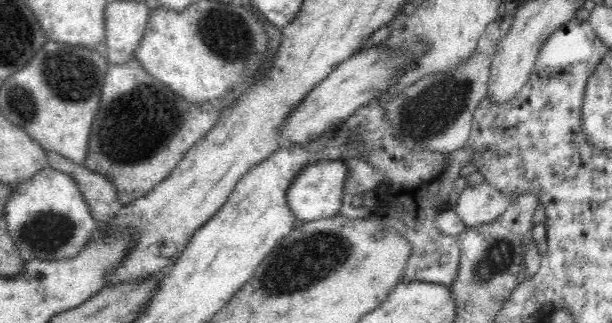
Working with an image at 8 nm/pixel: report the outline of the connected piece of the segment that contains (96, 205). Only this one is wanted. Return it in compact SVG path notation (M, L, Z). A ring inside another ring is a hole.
M46 151L46 155L51 168L68 174L76 182L97 224L106 223L119 212L123 204L118 201L116 186L106 176L56 152Z

